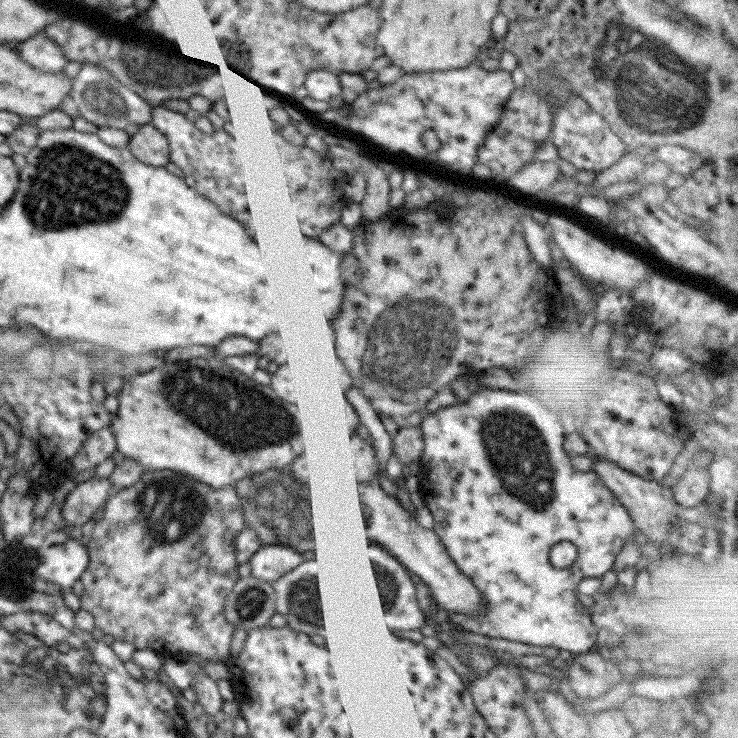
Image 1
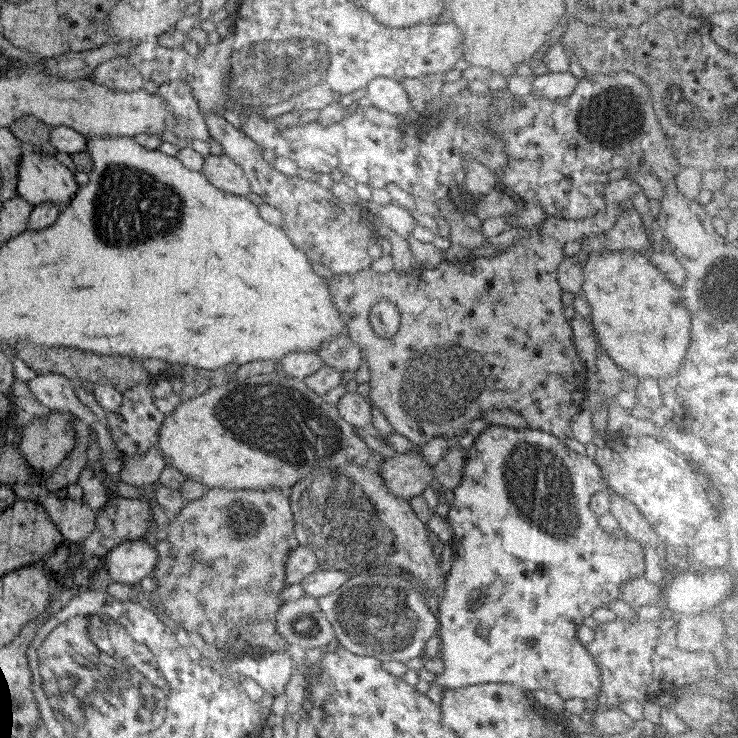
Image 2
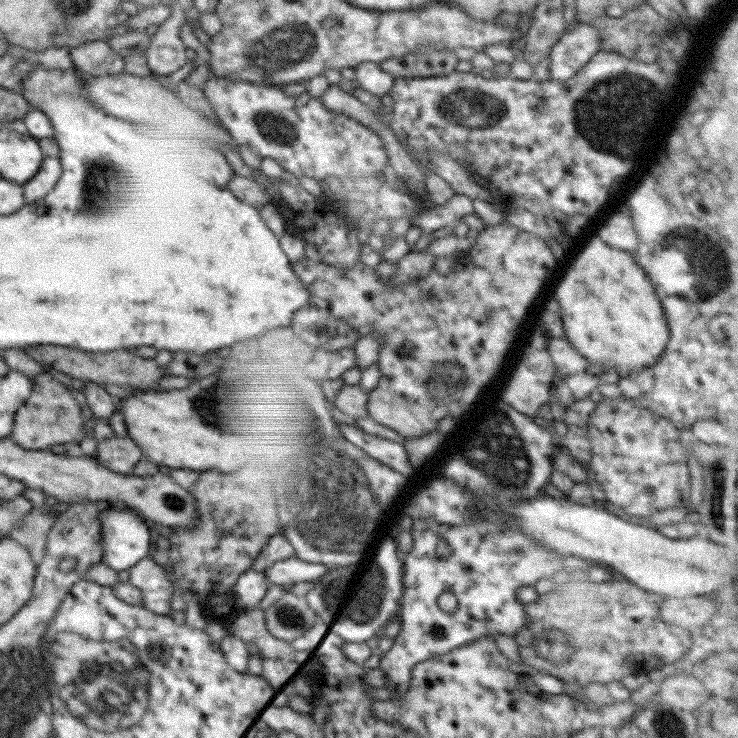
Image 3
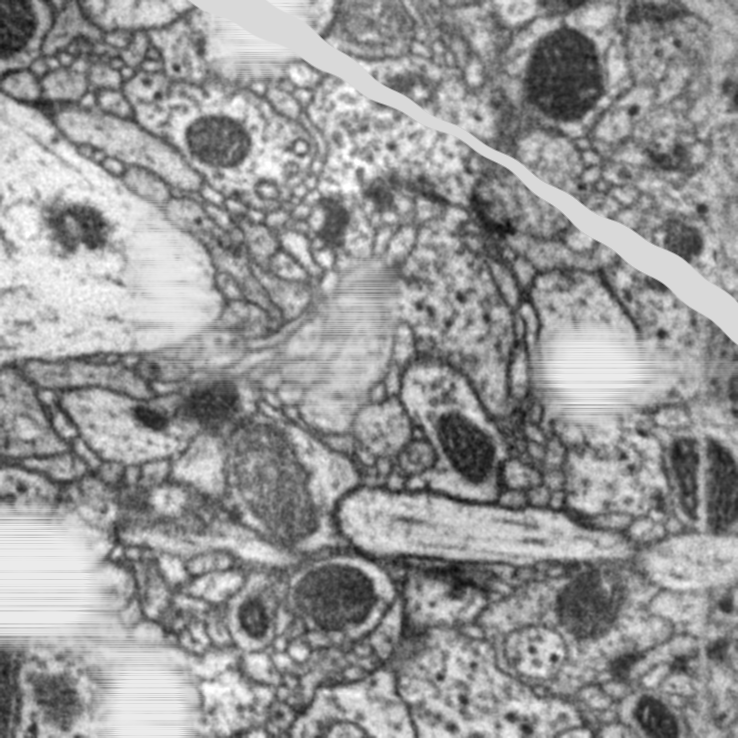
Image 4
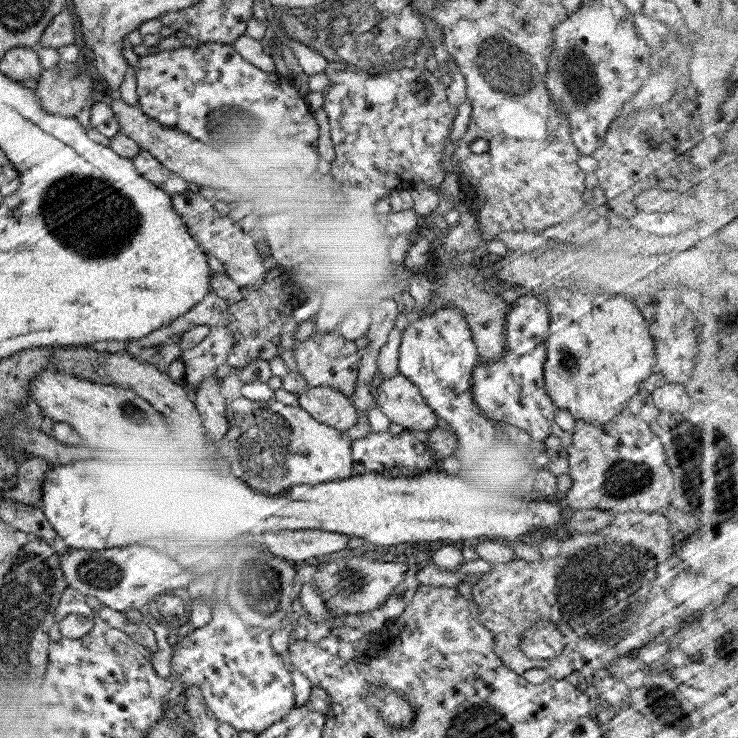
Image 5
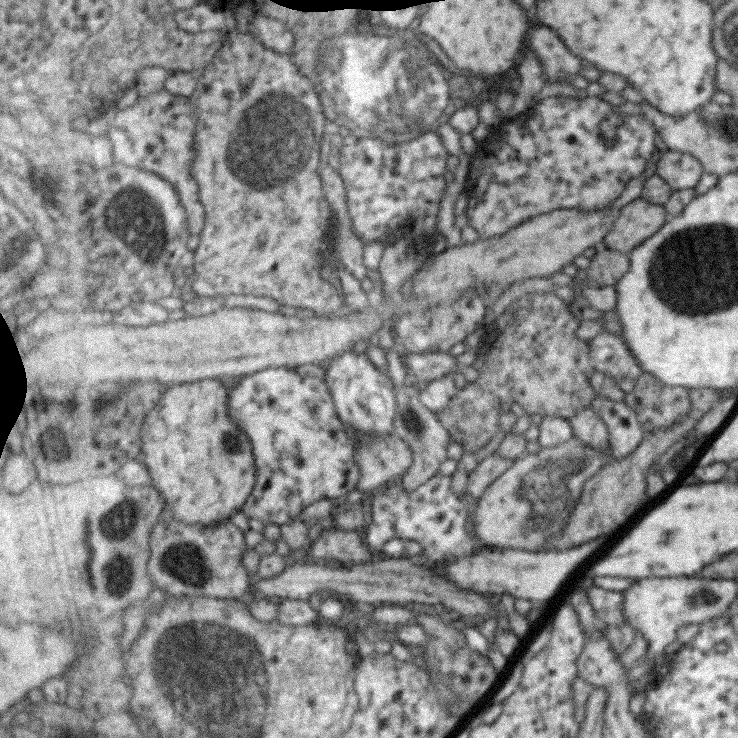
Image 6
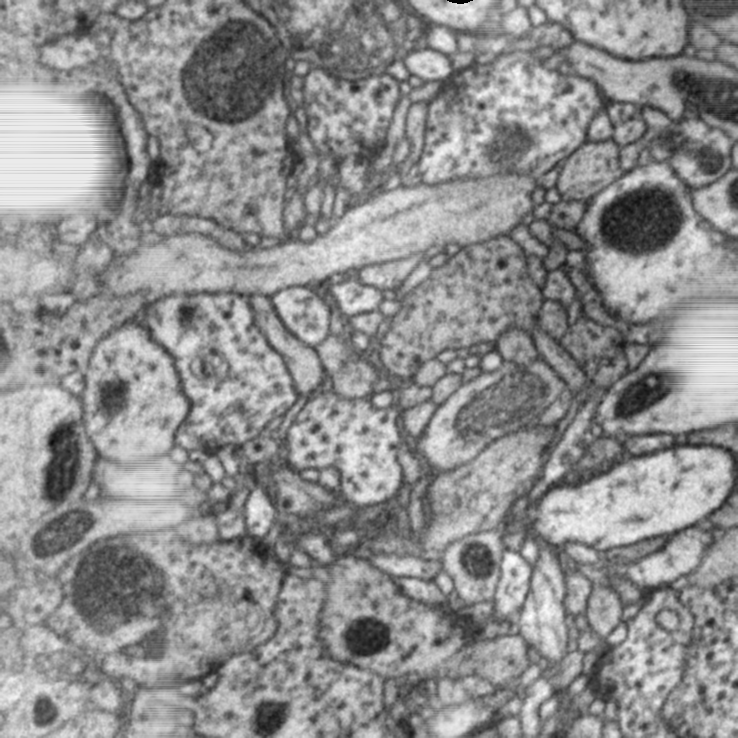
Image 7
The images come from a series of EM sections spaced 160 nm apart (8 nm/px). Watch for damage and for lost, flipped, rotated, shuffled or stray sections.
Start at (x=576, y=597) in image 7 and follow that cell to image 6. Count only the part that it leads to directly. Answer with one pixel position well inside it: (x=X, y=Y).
(x=609, y=606)

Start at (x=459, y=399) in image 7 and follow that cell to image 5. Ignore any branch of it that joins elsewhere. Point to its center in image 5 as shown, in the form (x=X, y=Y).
(x=269, y=446)

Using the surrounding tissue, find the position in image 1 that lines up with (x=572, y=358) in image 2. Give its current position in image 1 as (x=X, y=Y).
(x=546, y=306)

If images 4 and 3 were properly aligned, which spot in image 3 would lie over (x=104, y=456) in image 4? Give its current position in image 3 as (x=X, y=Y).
(x=144, y=451)

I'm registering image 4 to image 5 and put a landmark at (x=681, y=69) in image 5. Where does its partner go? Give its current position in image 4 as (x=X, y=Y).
(x=687, y=60)

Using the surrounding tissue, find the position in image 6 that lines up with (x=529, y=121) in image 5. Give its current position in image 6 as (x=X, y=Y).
(x=251, y=193)

